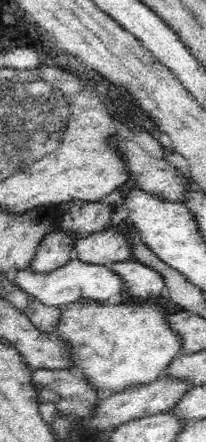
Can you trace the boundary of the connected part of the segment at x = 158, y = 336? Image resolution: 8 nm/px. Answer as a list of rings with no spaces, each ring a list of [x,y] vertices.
[[[81,296],[72,304],[54,306],[30,297],[24,312],[40,330],[58,328],[72,347],[72,371],[104,396],[154,382],[163,375],[172,358],[182,353],[182,336],[171,327],[164,307],[147,300],[108,305],[105,300]]]

